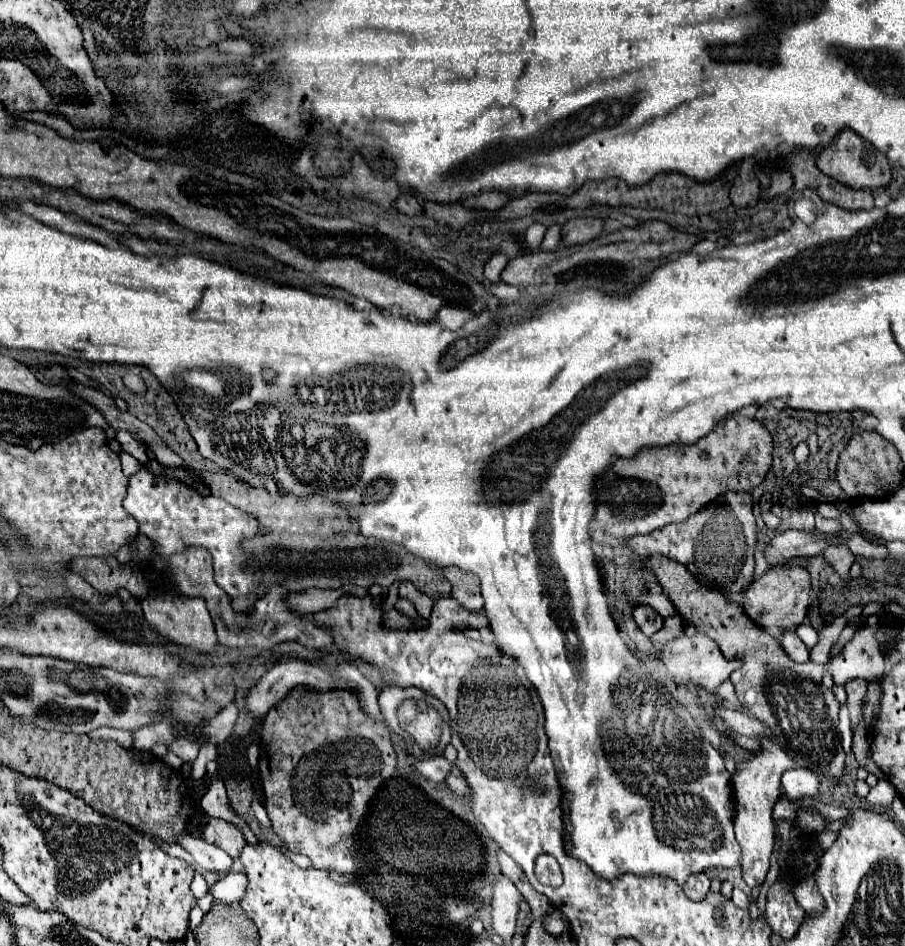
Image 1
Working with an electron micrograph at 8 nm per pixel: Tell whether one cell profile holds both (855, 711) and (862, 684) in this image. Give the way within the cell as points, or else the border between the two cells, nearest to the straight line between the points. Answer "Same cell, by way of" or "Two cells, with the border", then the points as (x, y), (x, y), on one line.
Same cell, by way of (855, 698)

